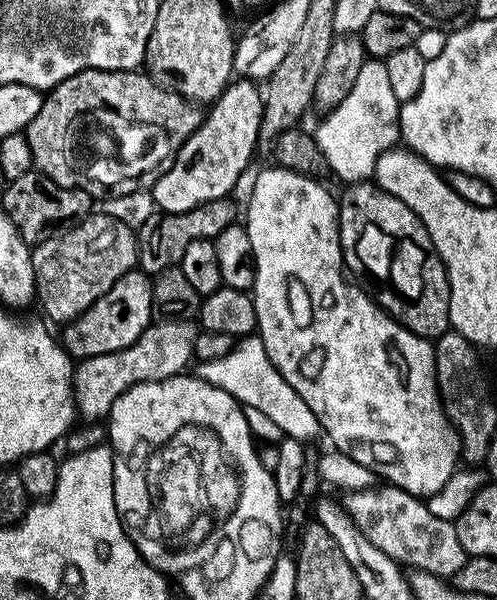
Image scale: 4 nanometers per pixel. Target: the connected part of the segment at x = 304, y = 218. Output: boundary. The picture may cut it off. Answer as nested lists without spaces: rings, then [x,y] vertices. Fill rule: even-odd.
[[[269,165],[266,171],[257,175],[253,183],[253,192],[249,195],[249,212],[243,216],[243,222],[247,233],[251,237],[251,249],[253,250],[253,262],[257,265],[255,281],[251,288],[253,304],[255,305],[255,317],[257,318],[256,334],[263,341],[267,349],[267,357],[275,365],[275,369],[307,401],[311,413],[319,421],[322,432],[327,436],[334,448],[341,452],[351,453],[354,461],[359,465],[372,468],[382,480],[393,485],[405,485],[416,481],[420,475],[433,475],[440,465],[441,459],[433,455],[437,443],[433,440],[431,432],[425,428],[421,419],[445,419],[445,410],[441,408],[441,394],[437,392],[437,370],[435,369],[434,344],[428,339],[411,333],[403,325],[399,325],[381,307],[373,302],[372,298],[356,282],[351,281],[347,274],[345,259],[341,255],[341,238],[339,237],[339,225],[337,224],[338,200],[316,178],[300,175],[289,171],[285,167]]]

